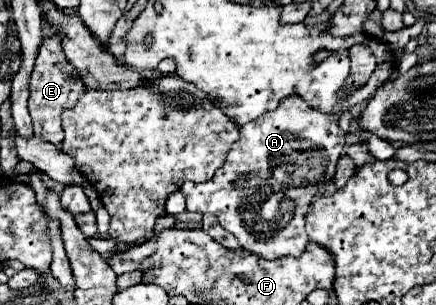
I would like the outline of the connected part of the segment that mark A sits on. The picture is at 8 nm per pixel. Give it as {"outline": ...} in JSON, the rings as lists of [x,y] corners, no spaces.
{"outline":[[[279,105],[275,111],[269,111],[241,127],[239,141],[233,143],[227,153],[225,163],[217,169],[215,177],[207,183],[183,183],[181,191],[187,199],[187,211],[213,213],[217,215],[223,229],[233,233],[239,245],[247,251],[253,251],[265,259],[275,259],[283,255],[301,255],[309,241],[305,233],[305,215],[313,197],[331,183],[335,175],[337,161],[343,155],[345,133],[339,127],[339,115],[325,115],[313,111],[311,107],[287,109]]]}

